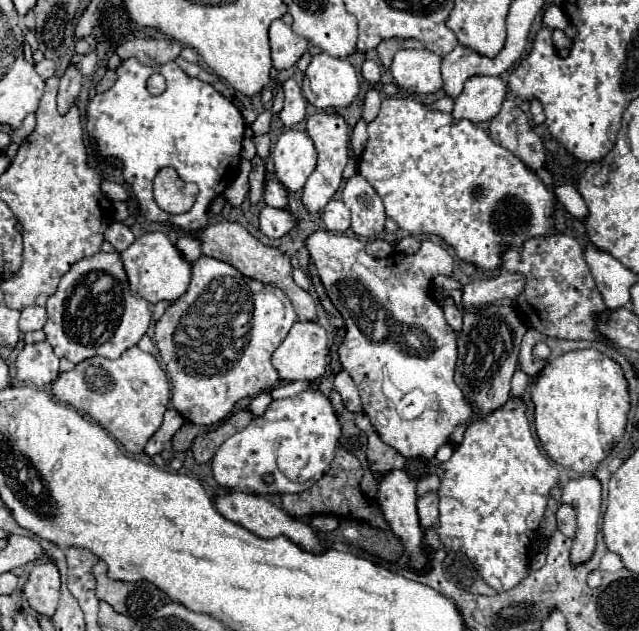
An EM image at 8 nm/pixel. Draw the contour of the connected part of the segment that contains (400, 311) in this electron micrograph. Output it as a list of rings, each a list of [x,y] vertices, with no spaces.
[[[329,231],[313,233],[307,239],[307,247],[329,299],[345,319],[347,335],[339,345],[339,361],[343,371],[347,371],[357,383],[363,411],[371,419],[373,429],[383,443],[397,449],[405,459],[433,459],[437,449],[449,441],[451,431],[471,415],[461,389],[453,381],[457,361],[457,335],[451,327],[447,327],[443,309],[431,295],[433,277],[439,273],[453,273],[451,253],[439,241],[425,239],[421,241],[421,249],[411,257],[395,255],[389,259],[375,259],[367,255],[363,241]]]

